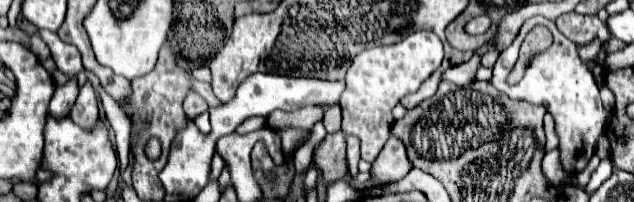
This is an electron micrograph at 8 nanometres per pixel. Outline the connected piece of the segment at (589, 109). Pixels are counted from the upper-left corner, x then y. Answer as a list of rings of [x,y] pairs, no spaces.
[[[545,18],[543,26],[553,32],[553,44],[529,60],[525,76],[519,84],[509,86],[505,82],[503,94],[513,100],[525,100],[529,104],[541,104],[547,108],[555,120],[555,132],[559,138],[559,162],[567,174],[579,174],[595,154],[597,140],[605,132],[611,114],[603,108],[599,86],[595,84],[589,66],[577,56],[577,46],[557,30],[553,20]]]

